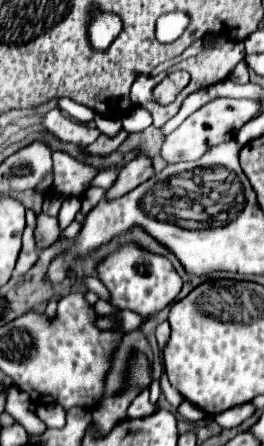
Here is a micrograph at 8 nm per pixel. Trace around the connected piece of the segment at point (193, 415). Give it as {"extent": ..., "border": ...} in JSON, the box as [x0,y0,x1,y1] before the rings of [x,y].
{"extent":[179,402,205,422],"border":[[[183,402],[181,406],[179,406],[179,414],[183,414],[187,420],[191,420],[191,422],[197,422],[197,420],[203,420],[205,418],[205,412],[201,410],[201,408],[197,408],[197,406],[193,406],[191,402]]]}

